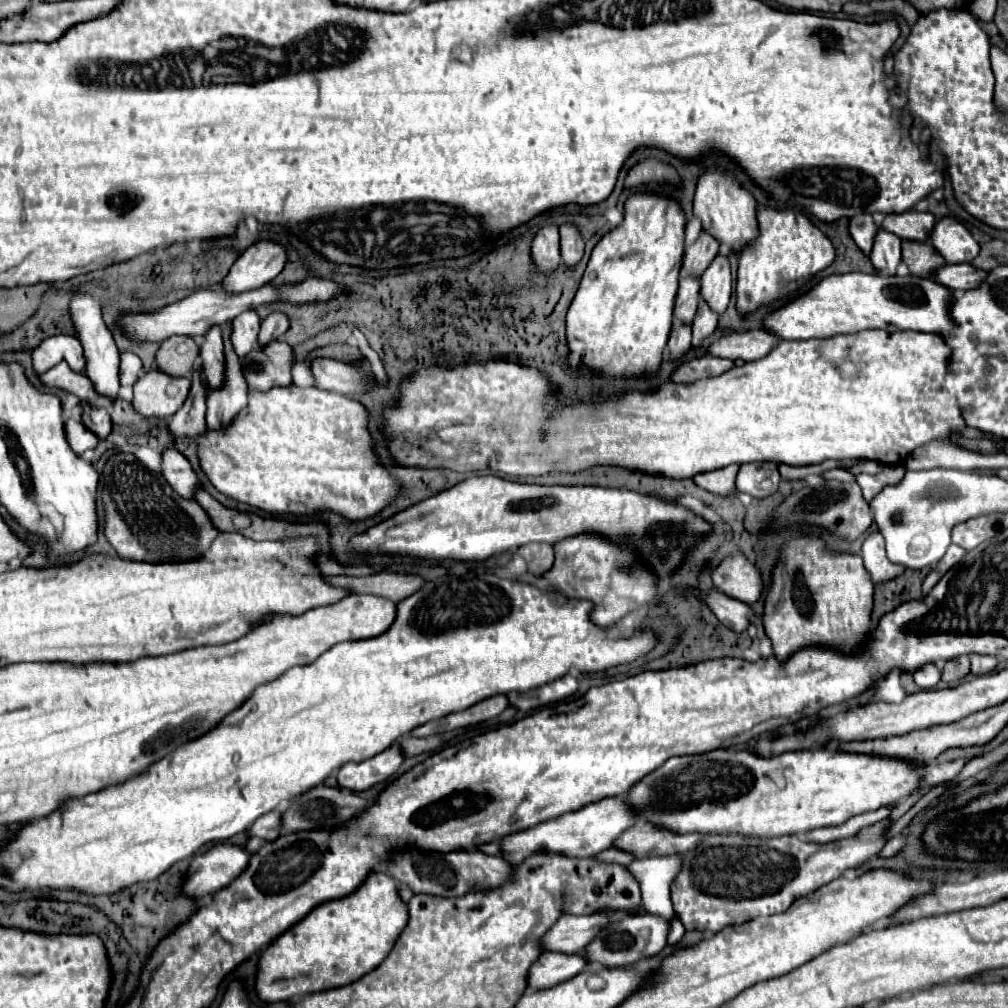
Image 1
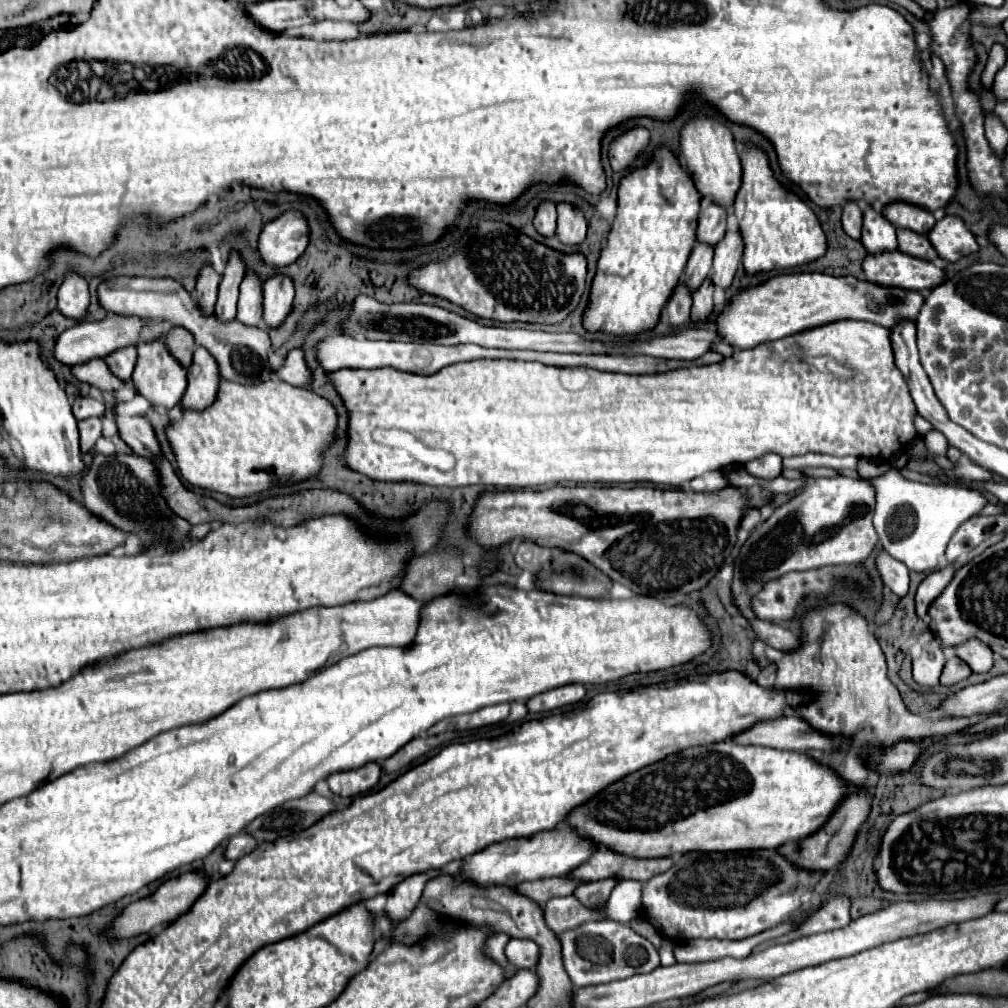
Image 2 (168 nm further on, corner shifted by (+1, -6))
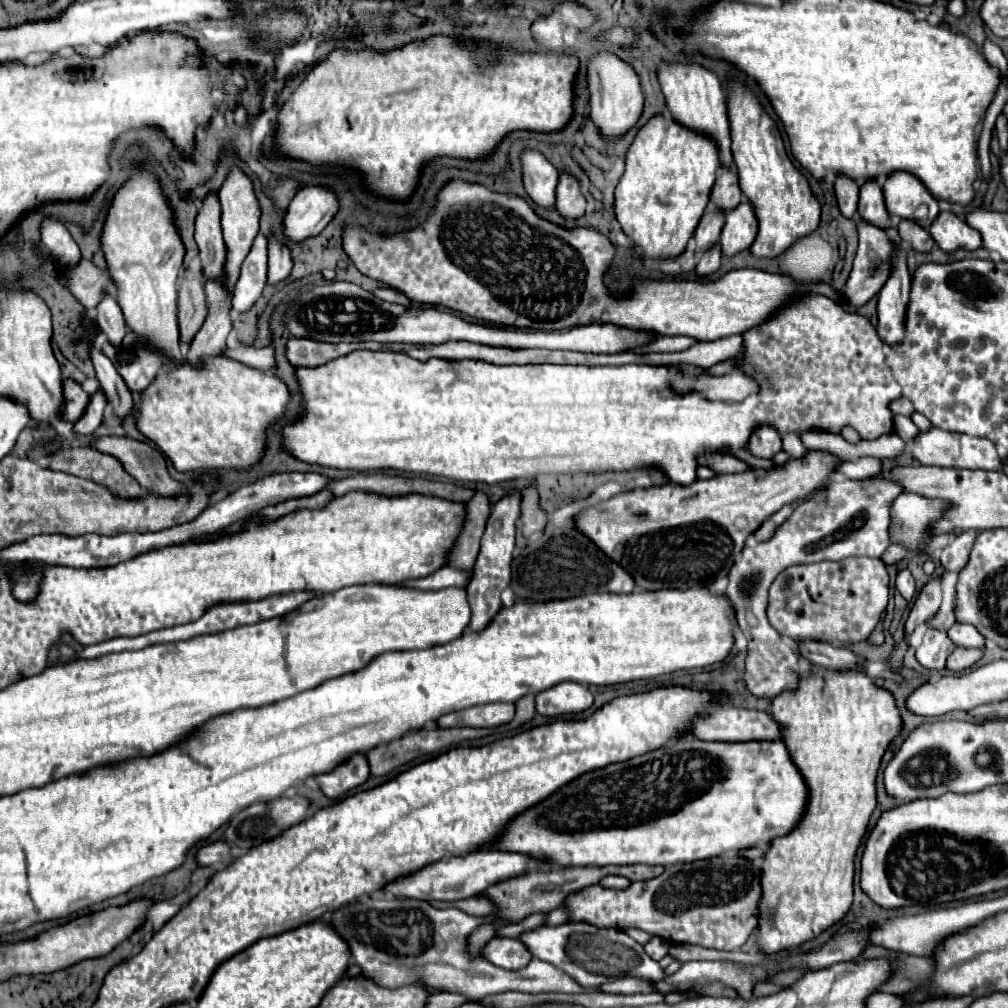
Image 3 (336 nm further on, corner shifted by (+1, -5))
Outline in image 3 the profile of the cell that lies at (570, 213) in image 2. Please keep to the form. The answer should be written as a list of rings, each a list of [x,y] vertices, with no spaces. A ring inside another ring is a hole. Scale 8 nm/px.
[[[567,173],[559,175],[557,211],[565,219],[579,219],[585,215],[585,197],[581,195],[577,179],[573,179]]]

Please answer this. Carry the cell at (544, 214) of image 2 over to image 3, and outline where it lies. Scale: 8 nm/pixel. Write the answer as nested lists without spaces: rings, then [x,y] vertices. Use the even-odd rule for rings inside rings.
[[[525,151],[521,163],[527,195],[543,209],[555,207],[555,187],[559,181],[557,169],[535,151]]]

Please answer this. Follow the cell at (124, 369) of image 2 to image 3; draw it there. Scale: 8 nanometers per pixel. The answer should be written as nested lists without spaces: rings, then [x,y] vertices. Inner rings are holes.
[[[105,295],[105,299],[99,303],[97,309],[99,309],[97,323],[99,323],[101,331],[105,331],[105,335],[109,337],[109,343],[113,347],[119,347],[123,343],[123,337],[127,335],[127,325],[125,325],[119,303],[111,295]]]

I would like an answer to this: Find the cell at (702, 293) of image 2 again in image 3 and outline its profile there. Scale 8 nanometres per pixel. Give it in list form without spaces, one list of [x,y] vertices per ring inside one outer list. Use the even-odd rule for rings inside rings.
[[[715,245],[701,255],[695,271],[697,271],[699,277],[709,277],[719,269],[719,265],[721,265],[721,251],[719,251],[719,245]]]

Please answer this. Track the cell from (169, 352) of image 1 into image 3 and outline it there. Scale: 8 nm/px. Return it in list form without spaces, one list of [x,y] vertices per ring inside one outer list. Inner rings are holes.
[[[191,269],[183,273],[183,283],[179,285],[177,297],[177,319],[179,319],[179,337],[181,343],[189,345],[191,339],[203,325],[207,317],[205,291],[203,291],[203,275],[193,273]]]

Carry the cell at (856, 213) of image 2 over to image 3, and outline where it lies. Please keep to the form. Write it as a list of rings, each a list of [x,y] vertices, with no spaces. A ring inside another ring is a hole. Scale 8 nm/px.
[[[837,179],[835,195],[839,201],[839,209],[847,219],[853,219],[859,203],[859,185],[853,179]]]

